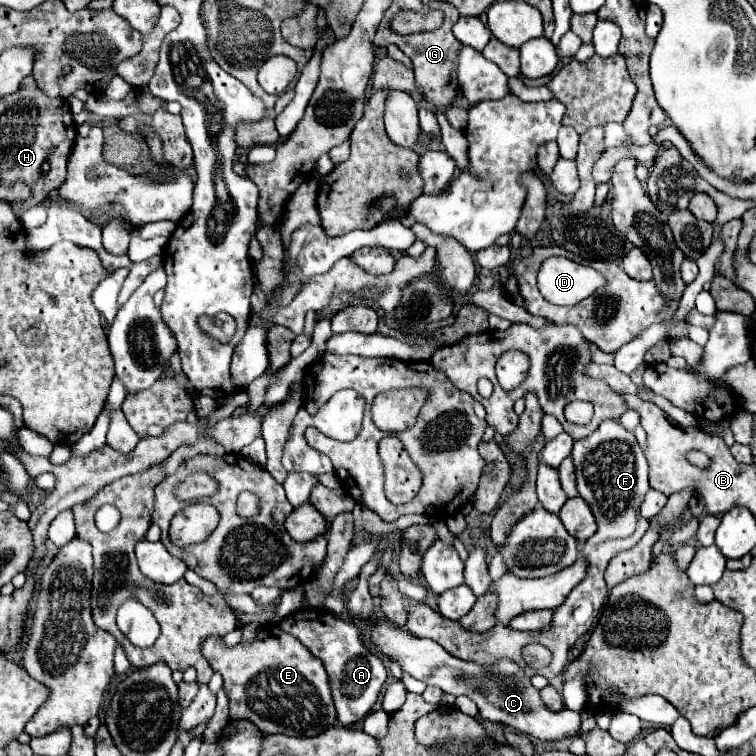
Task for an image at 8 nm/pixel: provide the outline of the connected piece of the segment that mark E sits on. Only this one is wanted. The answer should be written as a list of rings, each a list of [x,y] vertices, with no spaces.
[[[264,624],[252,644],[238,644],[234,648],[222,646],[220,638],[208,638],[202,642],[202,654],[224,678],[232,720],[250,720],[264,734],[280,732],[306,738],[318,736],[330,726],[338,726],[322,660],[310,656],[294,636],[282,632],[278,626]]]

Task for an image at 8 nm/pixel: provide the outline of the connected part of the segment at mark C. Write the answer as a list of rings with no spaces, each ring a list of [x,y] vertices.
[[[380,622],[372,628],[372,640],[374,646],[388,658],[396,658],[402,666],[404,672],[414,676],[416,680],[438,686],[446,694],[452,696],[468,696],[470,700],[476,702],[480,716],[492,722],[502,722],[512,728],[516,728],[522,734],[528,734],[536,740],[542,742],[552,742],[558,738],[574,736],[580,732],[581,715],[580,712],[572,710],[562,710],[562,712],[552,712],[548,710],[540,696],[538,690],[530,684],[530,680],[522,674],[522,670],[510,662],[510,660],[498,660],[494,666],[494,672],[488,672],[486,668],[480,668],[474,662],[464,662],[454,656],[450,656],[442,646],[438,646],[434,640],[422,640],[412,634],[408,634],[402,628],[388,626],[386,622]]]

